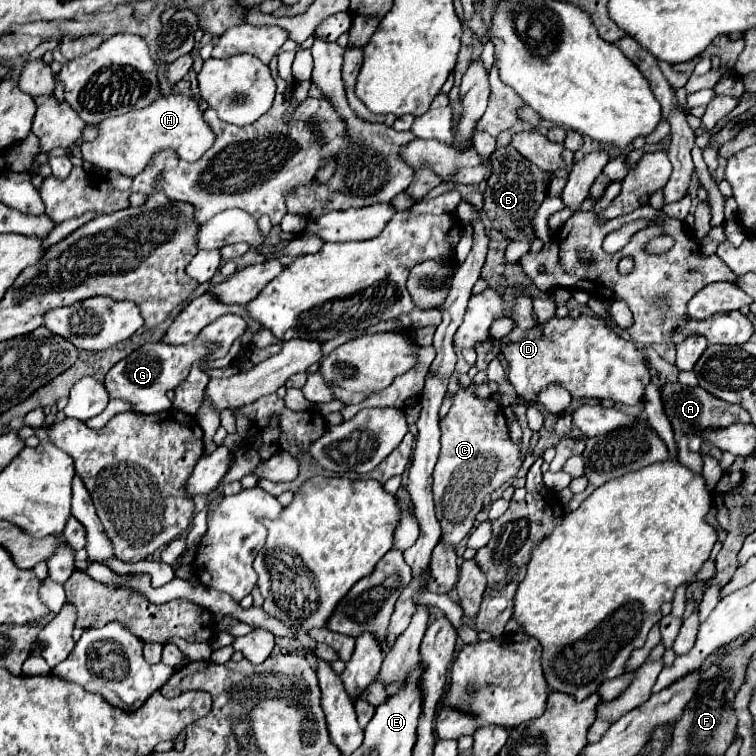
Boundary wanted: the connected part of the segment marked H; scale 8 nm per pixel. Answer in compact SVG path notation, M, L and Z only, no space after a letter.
M169 94L159 96L151 106L143 110L131 110L123 116L105 118L99 124L99 136L93 142L87 142L81 146L83 160L91 162L93 166L105 168L105 170L119 170L125 176L137 176L151 158L165 148L173 148L179 158L187 162L199 160L207 148L211 148L215 142L215 132L203 118L203 110L199 108L197 100L193 96L183 94Z

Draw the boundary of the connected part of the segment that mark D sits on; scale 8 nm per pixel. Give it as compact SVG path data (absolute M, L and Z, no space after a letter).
M519 294L515 298L515 304L511 308L511 320L513 330L501 340L501 354L505 356L509 364L509 382L515 386L517 394L527 404L537 404L537 396L543 388L549 384L561 384L573 398L593 398L593 400L613 400L619 404L635 406L643 400L643 390L651 382L649 374L649 362L647 356L635 346L635 342L621 338L607 320L597 318L593 314L581 314L579 318L559 318L553 316L545 324L537 322L537 316L533 312L533 300L529 296Z

